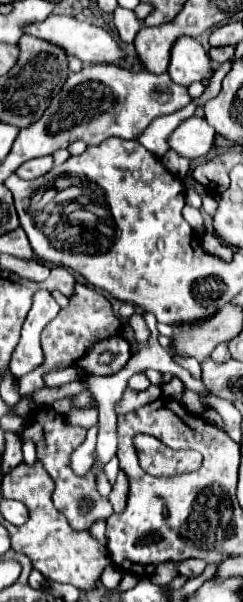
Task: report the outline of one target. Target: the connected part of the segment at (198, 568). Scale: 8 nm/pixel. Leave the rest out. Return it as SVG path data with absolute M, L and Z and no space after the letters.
M190 558L180 563L178 572L189 579L200 576L205 570L206 563L200 559Z

